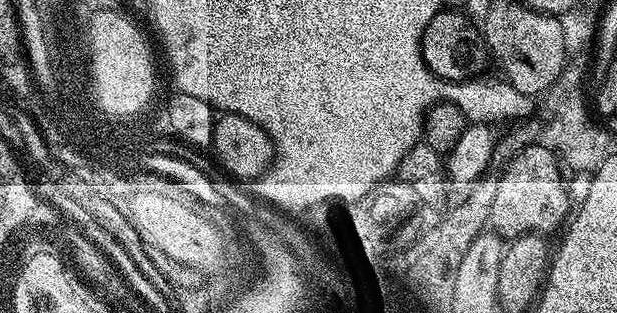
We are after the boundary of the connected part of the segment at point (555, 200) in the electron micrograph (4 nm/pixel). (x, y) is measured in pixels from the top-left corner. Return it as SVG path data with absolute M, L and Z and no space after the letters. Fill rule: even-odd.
M541 144L525 146L501 172L488 224L502 238L522 237L524 233L550 235L570 220L569 187L566 178L561 178L561 169L557 166L558 154L548 144Z

